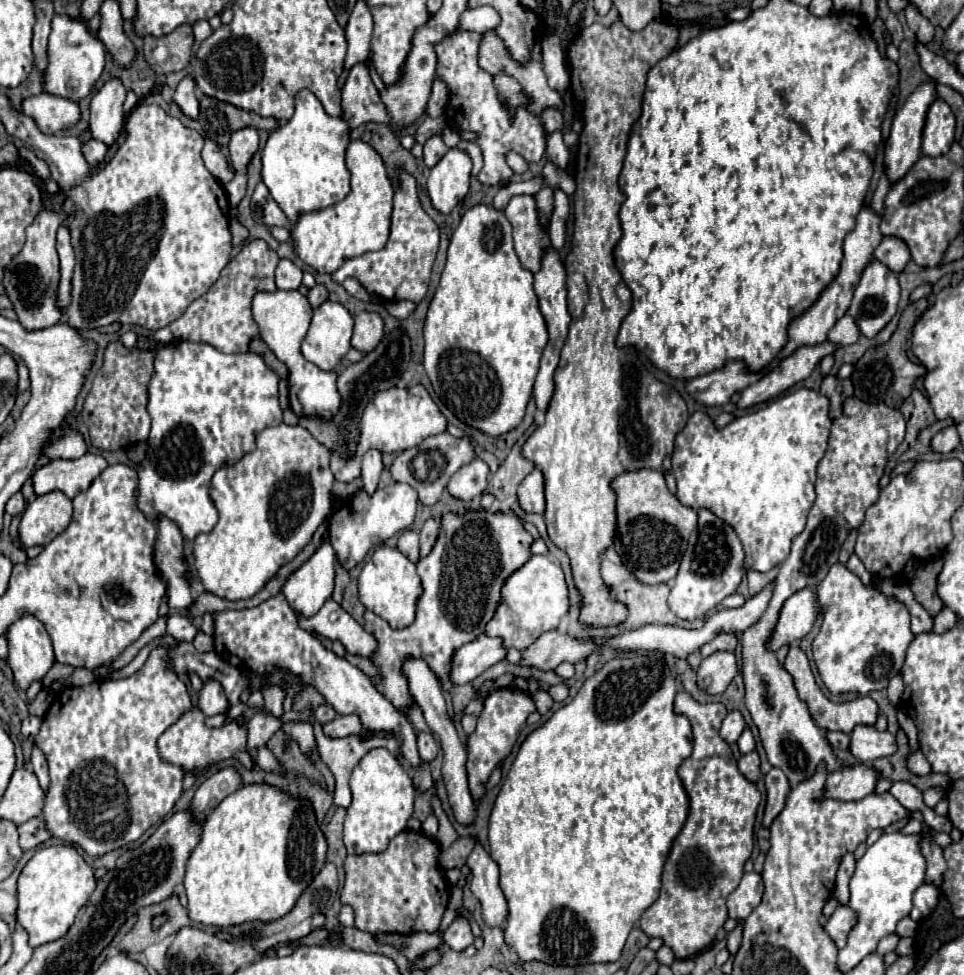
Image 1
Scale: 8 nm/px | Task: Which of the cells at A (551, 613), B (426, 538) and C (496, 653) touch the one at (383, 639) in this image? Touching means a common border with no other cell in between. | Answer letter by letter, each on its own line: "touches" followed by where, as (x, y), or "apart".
A: touches (501, 588)
B: touches (436, 541)
C: touches (460, 647)

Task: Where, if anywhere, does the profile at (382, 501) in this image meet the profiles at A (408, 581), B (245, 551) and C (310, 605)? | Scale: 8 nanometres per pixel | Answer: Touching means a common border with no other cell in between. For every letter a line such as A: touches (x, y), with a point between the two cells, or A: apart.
A: touches (371, 551)
B: touches (330, 514)
C: touches (333, 549)

